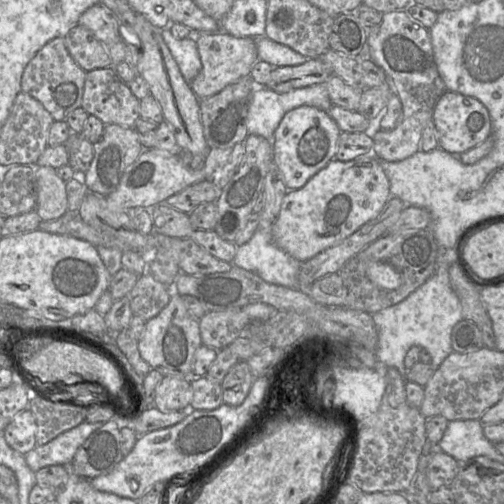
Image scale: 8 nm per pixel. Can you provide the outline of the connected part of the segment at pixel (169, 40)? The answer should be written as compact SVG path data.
M168 28L161 30L162 38L176 61L186 82L190 83L201 72L202 64L194 37L175 38Z

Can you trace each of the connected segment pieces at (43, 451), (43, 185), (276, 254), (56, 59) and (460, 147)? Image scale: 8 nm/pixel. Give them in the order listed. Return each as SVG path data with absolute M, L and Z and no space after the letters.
M83 421L47 444L37 445L24 455L28 466L34 473L50 465L69 466L78 448L103 424L103 422L89 423Z
M34 166L37 188L35 210L42 221L60 218L68 211L66 182L60 179L55 168Z
M257 228L247 243L236 247L232 261L232 265L256 274L267 283L288 288L299 287L301 264L273 242L271 228Z
M57 37L40 49L27 64L22 74L21 89L38 100L53 119L65 120L67 115L81 107L86 72L70 56L64 38Z
M445 91L433 110L433 123L437 131L439 148L460 156L480 145L492 134L492 120L487 108L476 98L458 92Z

